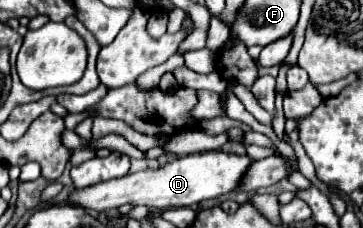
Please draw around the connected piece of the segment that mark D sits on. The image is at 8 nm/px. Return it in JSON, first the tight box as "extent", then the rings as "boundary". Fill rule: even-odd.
{"extent":[70,151,252,211],"boundary":[[[206,151],[206,153],[192,153],[184,157],[176,157],[174,161],[166,163],[160,169],[146,169],[138,173],[130,173],[120,179],[102,181],[98,185],[76,189],[70,195],[70,203],[76,203],[80,207],[96,209],[96,211],[108,211],[118,209],[126,203],[130,205],[146,205],[148,209],[168,209],[168,207],[190,207],[194,203],[220,197],[226,193],[232,193],[240,187],[252,159],[248,155],[236,155],[236,153],[224,153],[224,151]]]}

